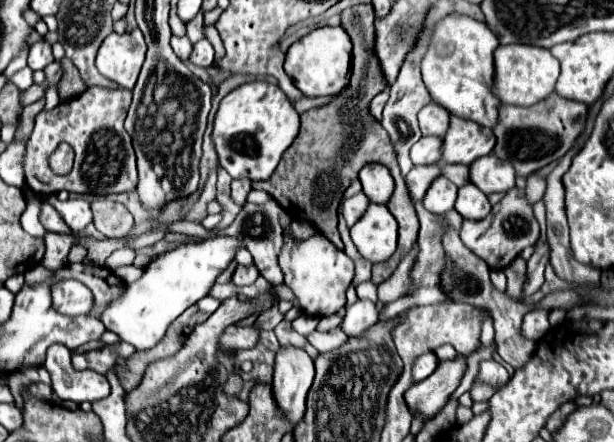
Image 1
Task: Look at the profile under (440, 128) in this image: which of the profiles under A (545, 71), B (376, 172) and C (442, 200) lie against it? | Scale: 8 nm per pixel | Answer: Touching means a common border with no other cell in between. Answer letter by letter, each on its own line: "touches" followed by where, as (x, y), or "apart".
A: apart
B: apart
C: apart

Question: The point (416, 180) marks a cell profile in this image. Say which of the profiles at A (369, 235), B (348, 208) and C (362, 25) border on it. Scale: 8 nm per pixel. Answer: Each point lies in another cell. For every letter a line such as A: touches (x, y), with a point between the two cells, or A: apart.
A: apart
B: apart
C: touches (408, 193)

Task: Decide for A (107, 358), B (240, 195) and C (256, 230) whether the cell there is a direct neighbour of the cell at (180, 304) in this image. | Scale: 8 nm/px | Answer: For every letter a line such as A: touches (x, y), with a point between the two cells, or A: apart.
A: touches (129, 344)
B: apart
C: touches (225, 236)

